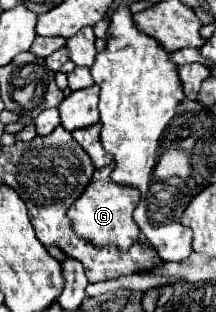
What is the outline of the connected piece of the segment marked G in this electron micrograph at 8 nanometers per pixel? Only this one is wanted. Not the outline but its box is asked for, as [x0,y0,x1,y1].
[68,162,140,252]

